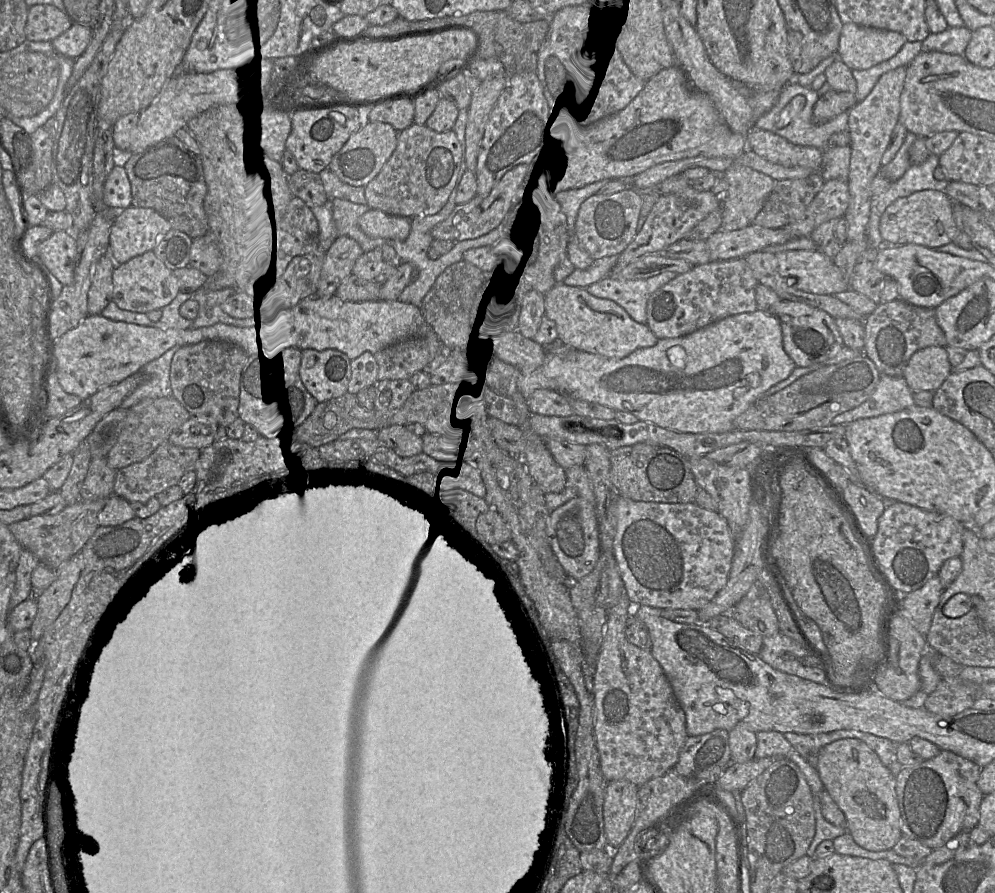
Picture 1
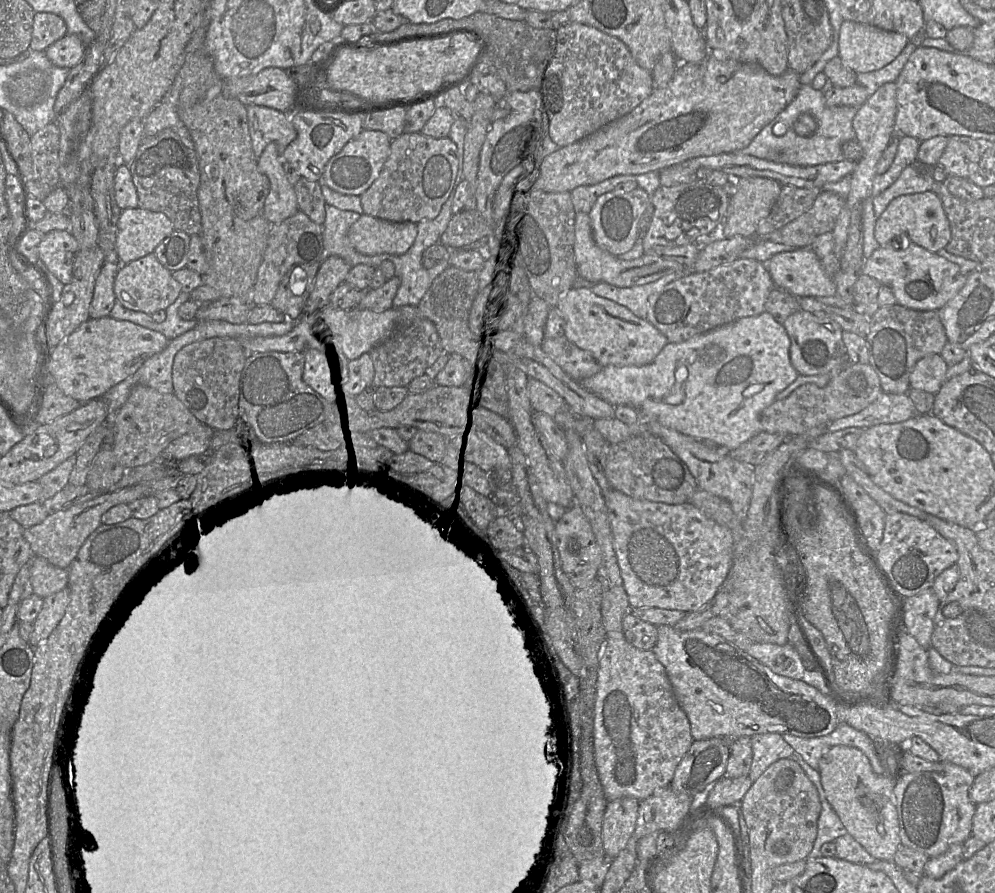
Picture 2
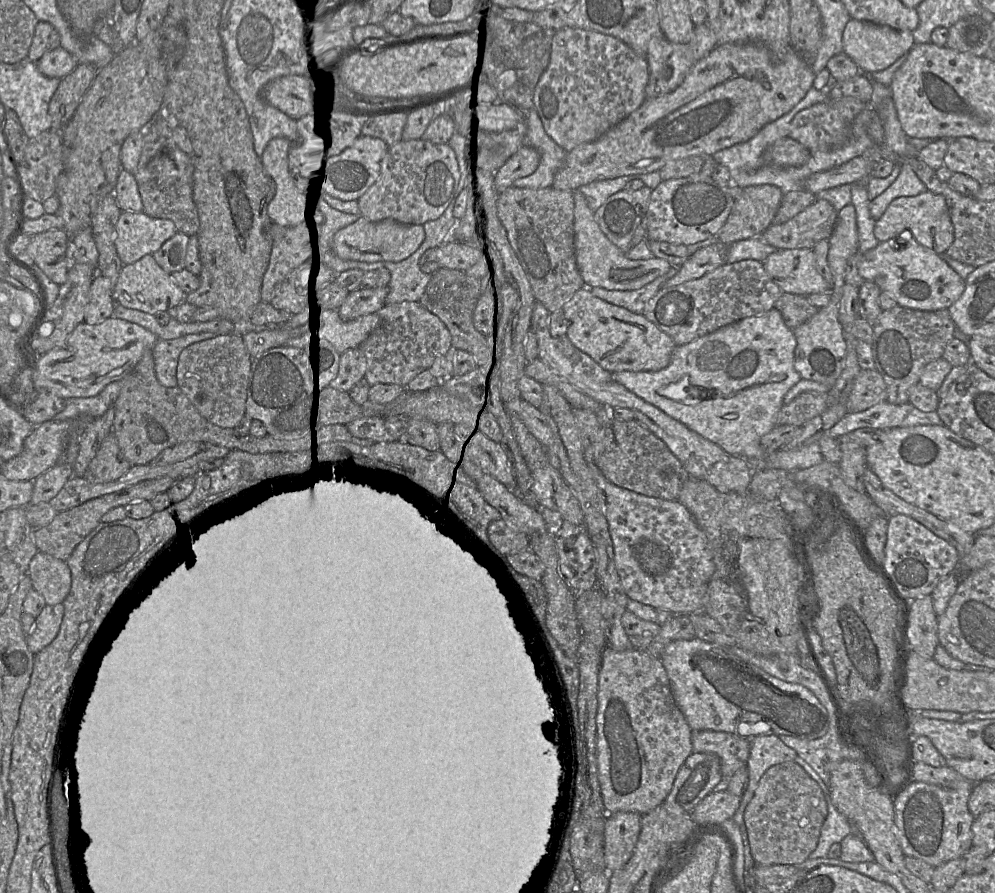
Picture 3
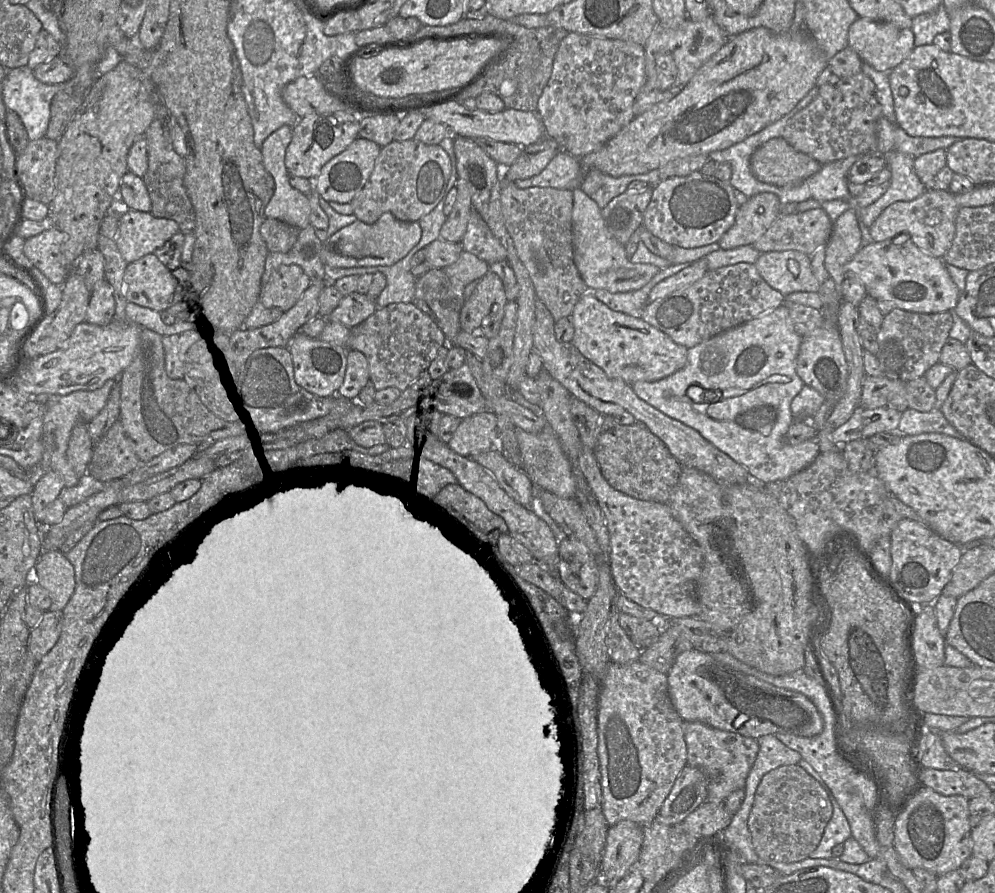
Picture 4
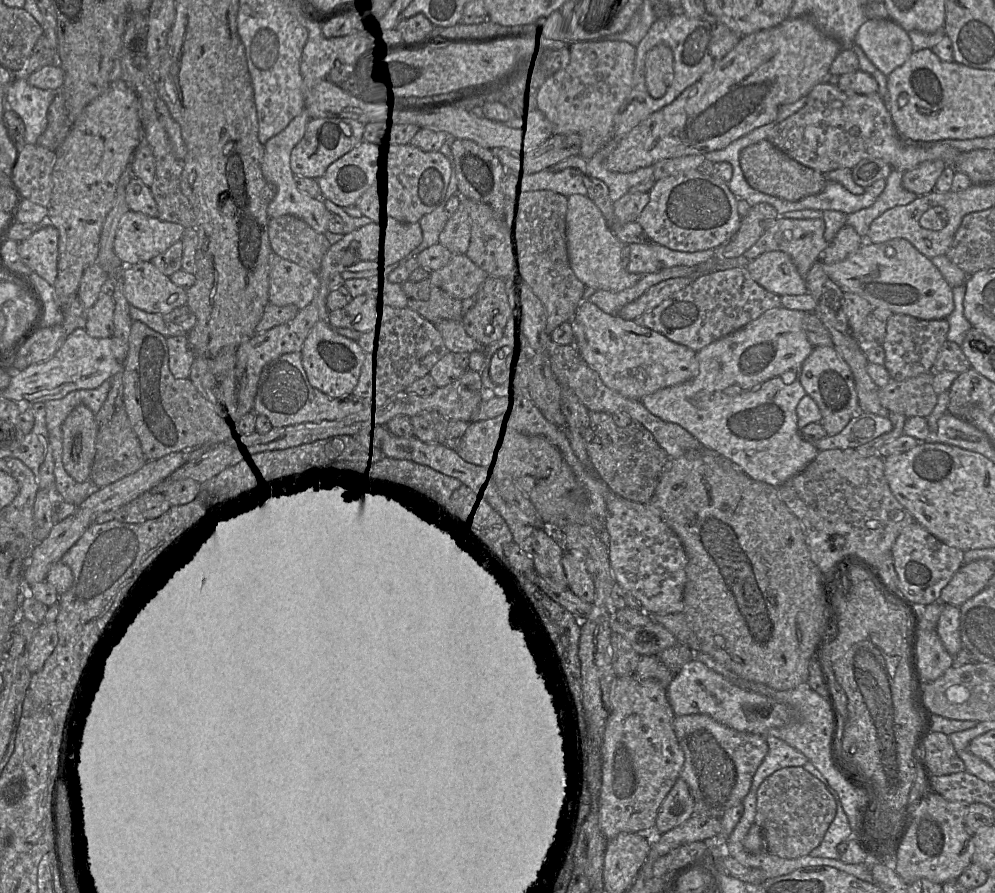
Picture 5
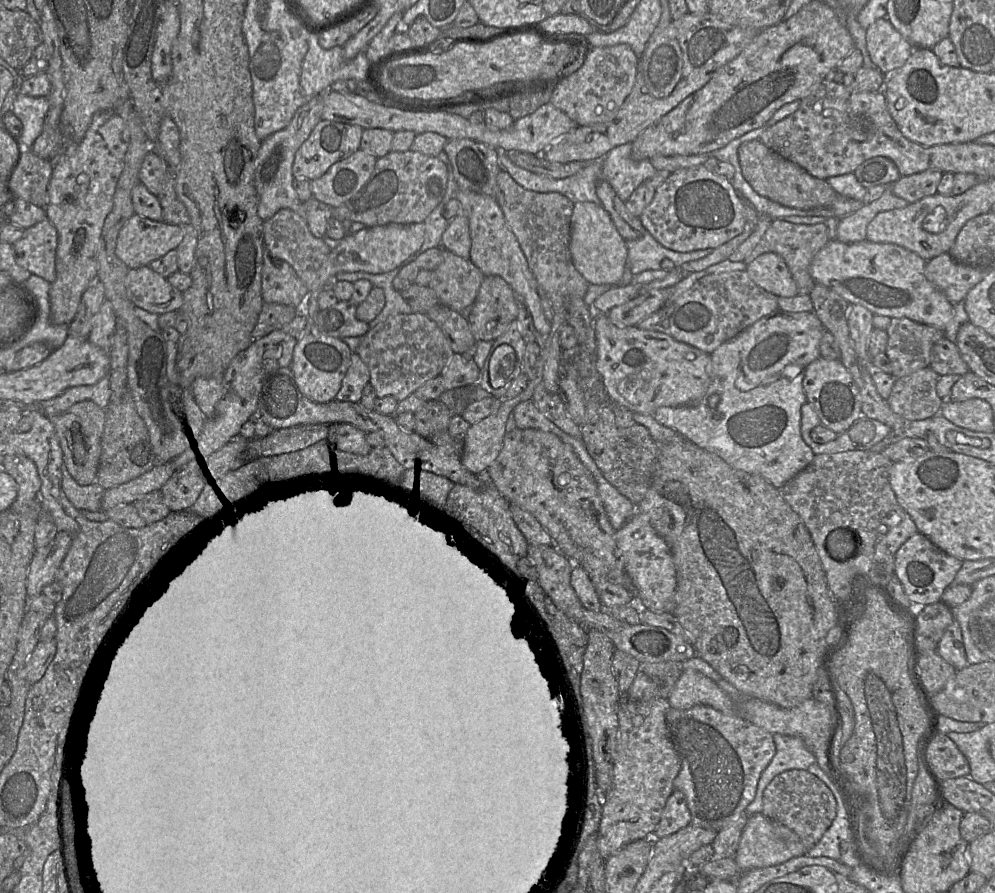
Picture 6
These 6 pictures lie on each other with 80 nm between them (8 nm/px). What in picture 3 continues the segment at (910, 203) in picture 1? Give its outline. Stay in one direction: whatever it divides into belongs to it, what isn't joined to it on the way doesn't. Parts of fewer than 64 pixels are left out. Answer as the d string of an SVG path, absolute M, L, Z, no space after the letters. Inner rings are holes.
M926 190L916 196L902 196L894 199L883 215L876 220L874 236L879 242L885 242L900 233L912 233L922 246L938 255L945 253L954 240L954 228L945 198Z

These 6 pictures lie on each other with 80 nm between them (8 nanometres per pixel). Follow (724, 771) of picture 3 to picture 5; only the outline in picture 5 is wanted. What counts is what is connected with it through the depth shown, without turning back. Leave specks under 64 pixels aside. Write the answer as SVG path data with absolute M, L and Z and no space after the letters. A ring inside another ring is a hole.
M705 714L675 716L673 728L684 752L679 777L687 783L694 798L694 815L721 818L726 810L741 803L749 792L753 776L768 752L765 736L737 731Z

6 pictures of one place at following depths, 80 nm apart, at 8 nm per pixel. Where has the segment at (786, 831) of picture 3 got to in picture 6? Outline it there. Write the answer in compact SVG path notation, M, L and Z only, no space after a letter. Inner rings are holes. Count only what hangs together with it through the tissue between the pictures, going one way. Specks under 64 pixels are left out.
M791 769L776 775L763 792L761 813L794 831L801 839L805 854L830 827L837 814L837 804L828 787L807 770Z

